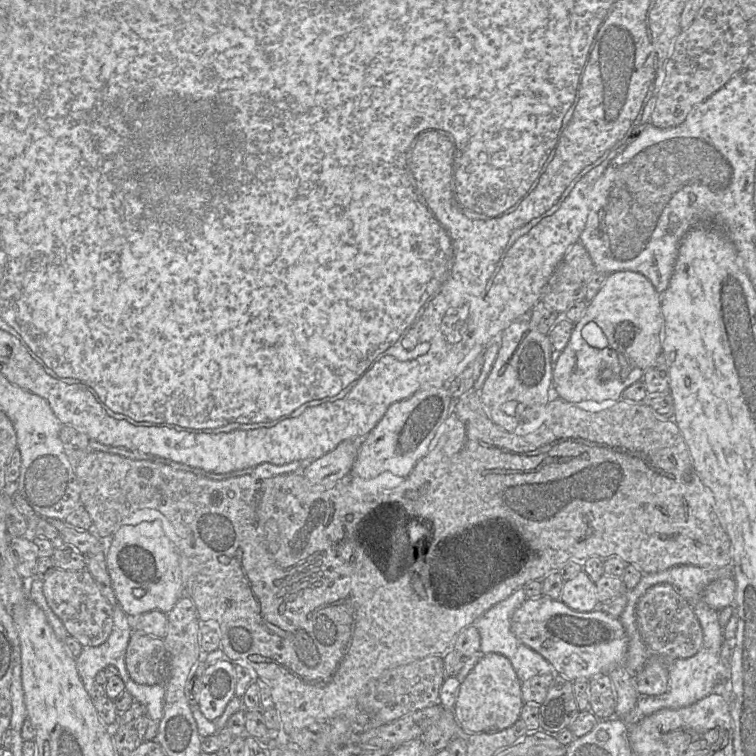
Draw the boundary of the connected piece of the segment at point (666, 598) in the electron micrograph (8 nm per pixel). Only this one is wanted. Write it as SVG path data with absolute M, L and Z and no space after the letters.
M668 583L649 587L636 605L637 629L649 651L649 658L635 675L635 687L639 695L656 696L668 691L668 665L676 659L689 658L702 645L702 627L687 600Z

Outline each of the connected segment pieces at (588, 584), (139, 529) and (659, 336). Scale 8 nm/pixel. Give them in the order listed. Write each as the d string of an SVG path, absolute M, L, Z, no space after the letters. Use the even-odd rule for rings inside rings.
M584 570L564 583L560 600L569 608L580 612L590 612L599 606L596 584Z
M161 520L145 521L138 525L122 525L111 536L106 549L106 565L117 605L132 619L152 610L168 614L185 595L178 552L162 527ZM141 588L145 594L136 598L133 590Z
M618 271L607 274L606 280L580 320L575 323L567 346L553 365L552 387L558 398L569 404L583 401L619 401L623 391L641 381L647 369L662 352L664 319L661 295L642 274Z

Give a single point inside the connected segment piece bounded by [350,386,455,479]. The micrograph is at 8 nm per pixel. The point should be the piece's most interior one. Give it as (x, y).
(401, 437)

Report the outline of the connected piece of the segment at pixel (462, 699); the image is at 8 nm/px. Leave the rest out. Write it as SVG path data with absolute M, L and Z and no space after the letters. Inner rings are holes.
M497 653L484 655L458 689L453 713L459 726L469 733L497 732L512 726L524 705L521 685L507 657Z

